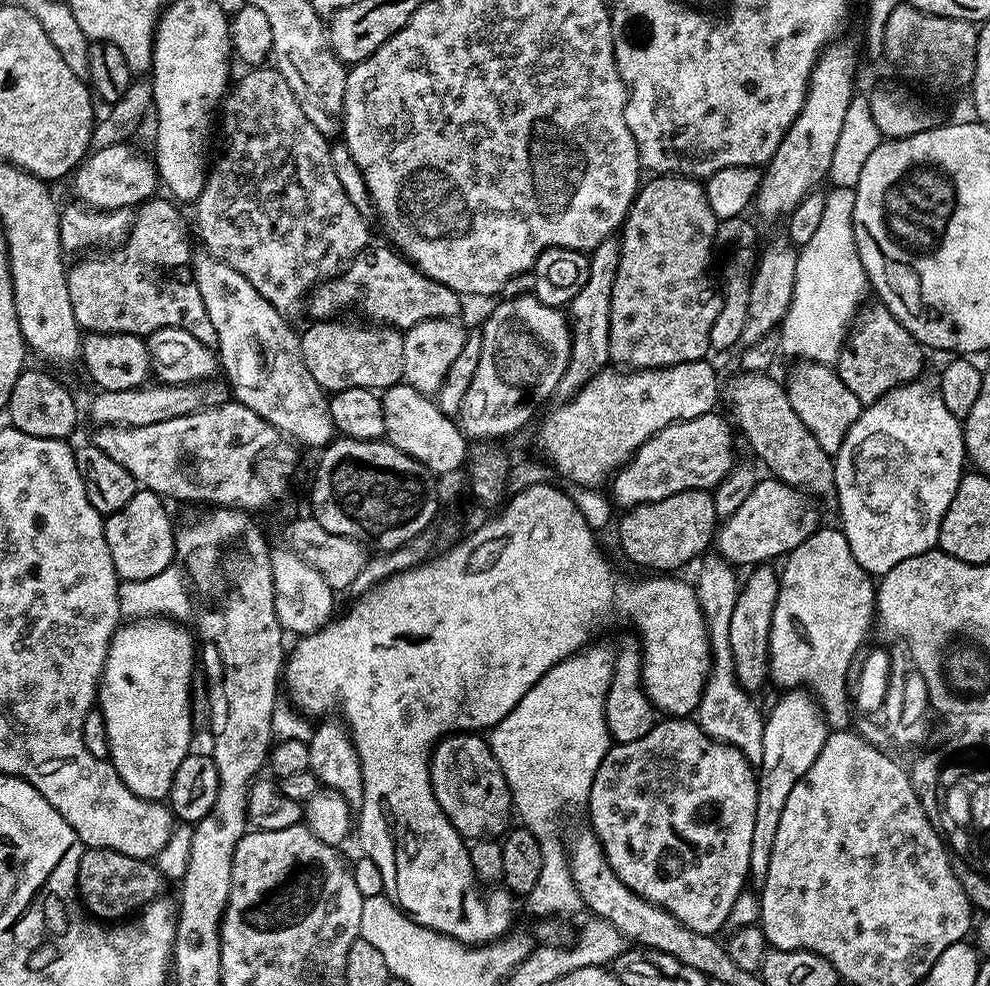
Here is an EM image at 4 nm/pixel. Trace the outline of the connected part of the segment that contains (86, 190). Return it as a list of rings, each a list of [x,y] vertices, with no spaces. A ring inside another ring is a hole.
[[[131,143],[109,146],[97,152],[89,151],[80,161],[80,167],[74,173],[76,179],[76,196],[79,203],[98,208],[101,212],[119,208],[135,209],[157,195],[158,169],[151,155],[143,156],[132,149]]]

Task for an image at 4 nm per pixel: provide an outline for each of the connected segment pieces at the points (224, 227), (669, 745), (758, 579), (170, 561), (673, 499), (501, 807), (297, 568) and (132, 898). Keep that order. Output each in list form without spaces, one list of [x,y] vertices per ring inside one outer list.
[[[257,66],[246,72],[248,73],[237,84],[235,81],[231,85],[230,91],[222,100],[224,141],[220,144],[220,153],[217,156],[215,153],[214,159],[211,161],[208,169],[208,181],[204,184],[202,194],[194,202],[196,228],[200,231],[201,242],[204,243],[201,245],[207,251],[217,256],[222,262],[226,262],[234,270],[238,270],[238,274],[242,274],[242,278],[246,278],[246,282],[250,282],[250,286],[254,286],[254,290],[258,290],[258,294],[262,294],[262,298],[266,298],[270,302],[270,306],[274,306],[279,312],[291,314],[299,306],[300,299],[304,295],[305,299],[317,284],[337,275],[345,267],[346,262],[351,262],[361,250],[369,247],[369,221],[362,214],[358,214],[354,202],[350,202],[350,198],[346,198],[346,190],[342,190],[342,185],[338,183],[338,178],[334,175],[332,149],[329,141],[303,114],[302,107],[294,96],[294,91],[290,90],[289,83],[279,73],[279,70],[275,66]]]
[[[664,718],[650,730],[650,734],[638,738],[635,742],[625,744],[613,743],[609,747],[606,758],[602,758],[602,766],[598,766],[598,774],[594,774],[594,786],[588,795],[586,811],[592,818],[591,829],[600,839],[608,864],[614,874],[642,899],[649,900],[658,907],[665,908],[670,914],[690,930],[698,934],[711,936],[719,933],[730,918],[741,892],[749,883],[751,842],[754,837],[755,812],[758,810],[758,796],[761,785],[758,783],[758,772],[750,761],[732,745],[722,744],[708,737],[692,718]]]
[[[765,562],[753,567],[748,577],[743,577],[737,594],[737,605],[730,623],[730,650],[733,651],[736,681],[745,692],[756,691],[770,680],[768,671],[768,647],[770,646],[770,626],[774,618],[774,606],[778,602],[780,572]]]
[[[137,490],[122,510],[111,513],[105,519],[106,546],[110,546],[110,558],[121,581],[154,578],[154,574],[162,574],[162,570],[173,567],[176,560],[176,528],[168,517],[167,506],[165,497],[158,493]]]
[[[702,488],[682,490],[658,502],[635,504],[620,520],[620,548],[640,568],[656,574],[672,574],[709,551],[718,527],[712,492]]]
[[[480,734],[444,737],[432,749],[428,765],[438,806],[468,842],[503,837],[513,823],[512,816],[514,820],[514,801],[508,780],[494,758],[491,743],[482,737]]]
[[[288,546],[272,548],[272,573],[274,574],[274,610],[278,614],[278,622],[285,633],[299,638],[309,636],[320,628],[324,628],[333,619],[332,597],[334,591],[327,584],[326,578],[293,552]]]
[[[85,848],[76,875],[81,904],[91,915],[105,922],[120,922],[139,913],[147,904],[161,899],[163,893],[160,891],[164,888],[164,876],[154,865],[152,860],[130,858],[130,854],[118,850]]]

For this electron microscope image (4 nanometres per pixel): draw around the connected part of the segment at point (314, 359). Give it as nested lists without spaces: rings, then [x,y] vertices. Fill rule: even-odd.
[[[320,318],[309,326],[305,332],[299,333],[302,362],[306,362],[306,370],[310,370],[314,382],[324,389],[325,393],[341,392],[347,388],[371,388],[383,390],[401,383],[404,380],[402,370],[402,346],[404,338],[401,329],[391,326],[369,326],[364,324],[343,324],[340,318]]]

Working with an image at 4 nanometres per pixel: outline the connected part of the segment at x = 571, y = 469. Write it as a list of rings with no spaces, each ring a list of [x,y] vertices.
[[[705,358],[703,360],[695,360],[694,362],[686,362],[685,364],[675,364],[669,368],[638,368],[635,370],[612,370],[616,372],[607,372],[608,370],[601,370],[592,376],[584,388],[570,400],[557,403],[557,408],[545,418],[540,424],[540,429],[536,432],[536,440],[540,443],[540,448],[544,451],[543,459],[551,467],[551,471],[556,476],[569,476],[573,485],[580,485],[584,488],[599,489],[600,483],[607,481],[617,470],[624,467],[629,460],[632,459],[633,454],[642,446],[642,442],[646,442],[658,430],[662,430],[667,424],[675,424],[677,420],[689,420],[690,418],[698,418],[702,414],[713,411],[717,406],[716,399],[721,399],[722,396],[722,380],[716,377],[716,368],[711,364],[711,359]]]

